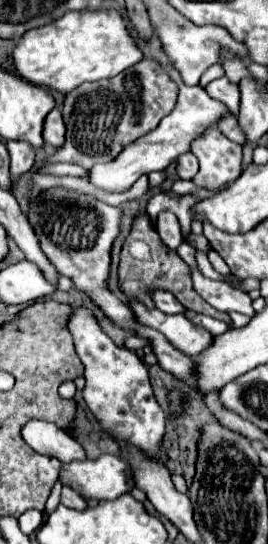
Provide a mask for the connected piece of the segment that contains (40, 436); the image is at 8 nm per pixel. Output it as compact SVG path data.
M28 421L22 427L22 439L38 453L56 457L62 465L86 459L84 449L66 431L48 421Z

